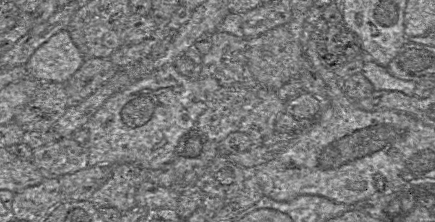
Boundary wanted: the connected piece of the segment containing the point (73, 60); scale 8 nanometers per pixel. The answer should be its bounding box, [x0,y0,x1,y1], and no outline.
[24,30,84,84]

